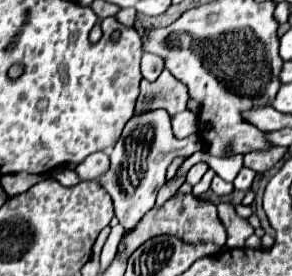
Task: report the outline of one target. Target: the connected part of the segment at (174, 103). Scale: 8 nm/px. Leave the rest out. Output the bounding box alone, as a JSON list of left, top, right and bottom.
[136,69,190,115]

